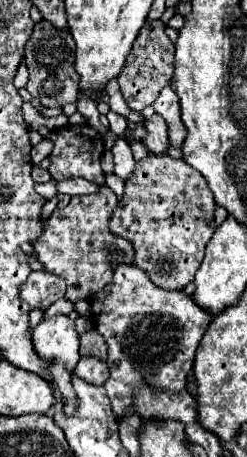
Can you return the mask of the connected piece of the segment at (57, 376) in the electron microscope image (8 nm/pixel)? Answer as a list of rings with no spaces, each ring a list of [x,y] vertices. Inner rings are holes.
[[[59,315],[59,317],[51,317],[51,319],[41,319],[41,323],[37,325],[37,329],[33,331],[33,347],[35,347],[35,353],[45,359],[45,361],[51,361],[47,363],[47,371],[51,373],[51,385],[55,391],[59,391],[59,399],[63,401],[63,411],[67,415],[73,415],[75,413],[75,403],[77,403],[77,397],[75,397],[75,389],[73,389],[73,383],[71,383],[71,373],[75,371],[77,363],[79,363],[79,335],[75,331],[75,325],[73,321],[67,317],[67,315]]]

